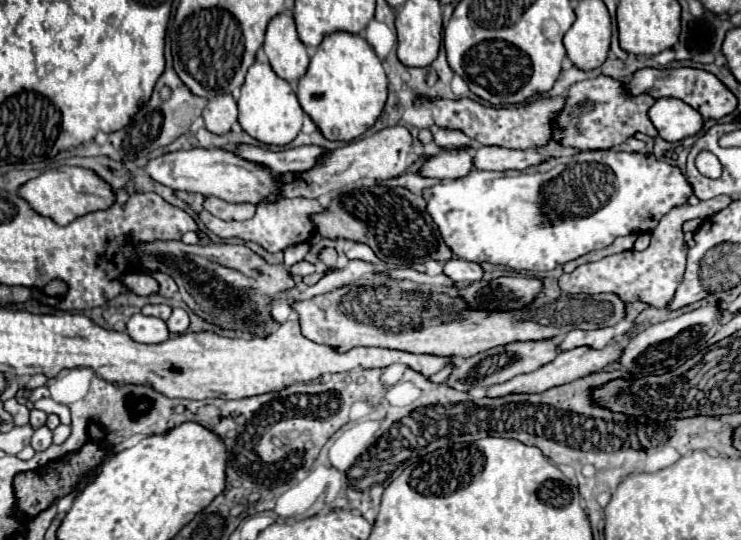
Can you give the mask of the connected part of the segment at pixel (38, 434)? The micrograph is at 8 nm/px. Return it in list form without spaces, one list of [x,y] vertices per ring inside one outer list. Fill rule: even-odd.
[[[39,426],[35,432],[33,432],[33,438],[31,438],[31,446],[39,452],[39,450],[45,450],[53,440],[51,440],[51,430],[47,426]]]

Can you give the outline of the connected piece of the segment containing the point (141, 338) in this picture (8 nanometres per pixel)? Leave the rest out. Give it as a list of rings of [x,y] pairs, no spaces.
[[[133,314],[127,320],[127,334],[135,342],[145,342],[145,344],[157,344],[157,342],[161,342],[161,338],[169,336],[163,320],[145,316],[145,314]]]

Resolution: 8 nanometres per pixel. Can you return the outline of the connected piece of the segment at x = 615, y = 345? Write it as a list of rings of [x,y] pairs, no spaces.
[[[611,342],[611,344],[607,344],[607,346],[601,348],[601,350],[595,350],[595,348],[591,348],[591,346],[577,346],[577,348],[571,348],[571,350],[561,352],[553,362],[541,366],[541,368],[535,370],[535,372],[521,374],[521,376],[513,378],[513,380],[507,380],[505,384],[497,384],[495,388],[491,388],[491,390],[487,392],[487,396],[495,398],[497,394],[511,394],[513,390],[529,390],[529,394],[537,394],[537,392],[541,392],[541,390],[549,390],[549,388],[553,388],[553,386],[559,386],[559,384],[571,382],[571,380],[575,380],[575,378],[581,378],[581,376],[585,376],[585,374],[589,374],[589,372],[603,370],[605,366],[617,362],[617,360],[621,358],[621,354],[623,354],[623,346],[621,346],[619,342]]]

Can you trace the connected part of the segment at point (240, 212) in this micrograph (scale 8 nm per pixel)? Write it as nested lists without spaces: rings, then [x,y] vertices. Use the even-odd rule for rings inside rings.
[[[205,198],[203,208],[221,220],[247,220],[255,214],[255,206],[250,203],[231,204],[219,198]]]

